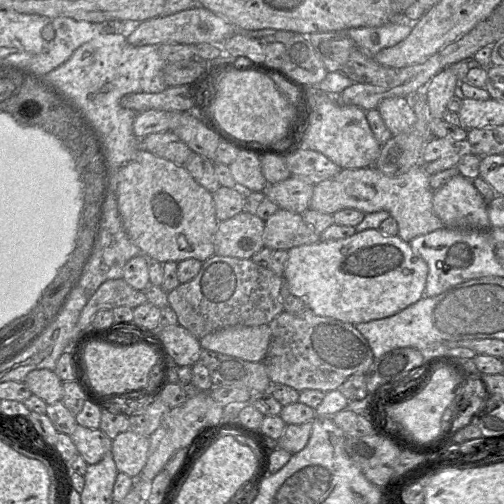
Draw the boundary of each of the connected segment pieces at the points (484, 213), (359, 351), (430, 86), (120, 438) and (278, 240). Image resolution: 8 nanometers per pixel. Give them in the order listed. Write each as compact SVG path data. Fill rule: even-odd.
M456 175L434 192L433 210L445 228L485 231L491 228L488 202L472 180Z
M307 308L298 313L283 311L269 324L270 343L263 360L272 384L289 386L298 392L337 390L350 376L366 374L375 358L366 338L353 324L321 317Z
M450 68L436 74L426 86L426 102L432 119L442 119L447 105L455 95L458 79Z
M128 430L112 439L110 453L118 472L138 478L147 462L148 450L149 437Z
M279 209L267 220L263 233L264 246L272 250L289 250L320 241L317 234L303 219L302 214Z

